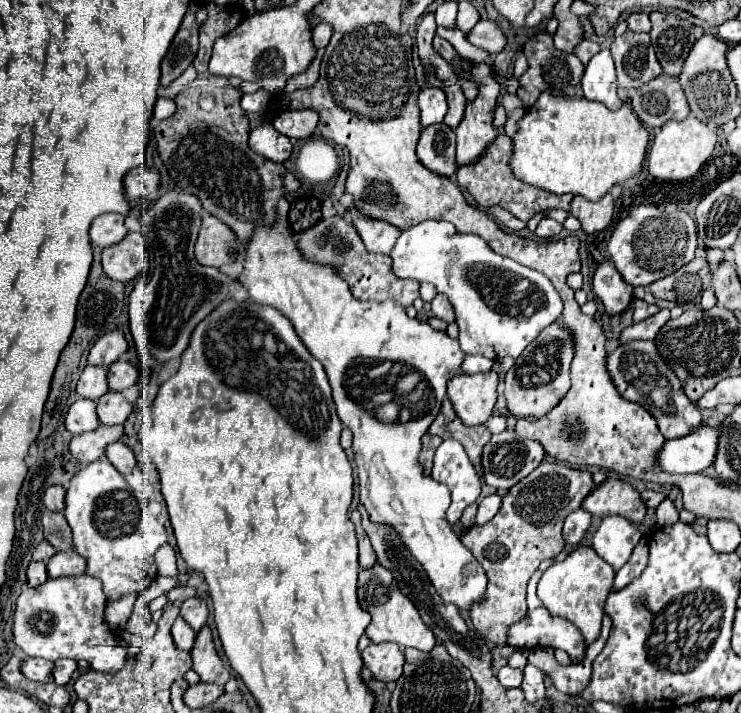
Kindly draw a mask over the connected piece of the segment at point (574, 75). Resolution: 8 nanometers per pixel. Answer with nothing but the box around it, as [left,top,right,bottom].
[517,31,583,107]

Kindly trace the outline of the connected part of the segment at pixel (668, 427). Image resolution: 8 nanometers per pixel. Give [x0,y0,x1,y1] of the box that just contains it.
[607,341,701,439]

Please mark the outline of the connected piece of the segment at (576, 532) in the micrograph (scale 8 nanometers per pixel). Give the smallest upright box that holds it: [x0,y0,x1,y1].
[563,509,591,545]

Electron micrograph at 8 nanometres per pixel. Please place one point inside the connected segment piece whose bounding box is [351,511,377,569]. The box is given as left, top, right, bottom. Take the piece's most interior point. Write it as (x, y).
(367, 557)

